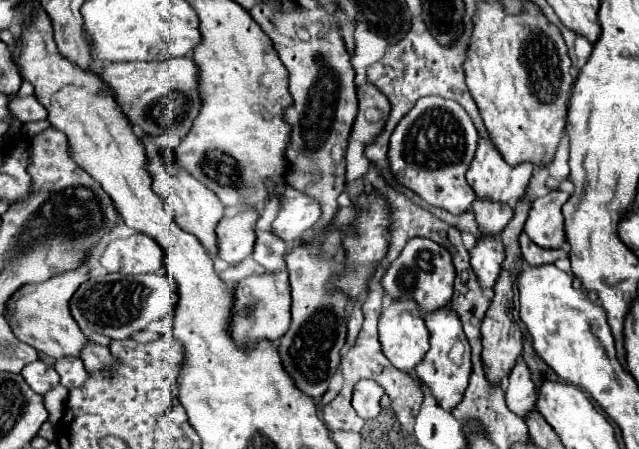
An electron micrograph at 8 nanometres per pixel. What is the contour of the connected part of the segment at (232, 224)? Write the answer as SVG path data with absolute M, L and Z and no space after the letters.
M254 208L240 210L234 218L220 220L216 228L218 258L228 262L228 266L236 266L252 254L256 242L256 234L254 234L256 220L258 220L258 212Z

